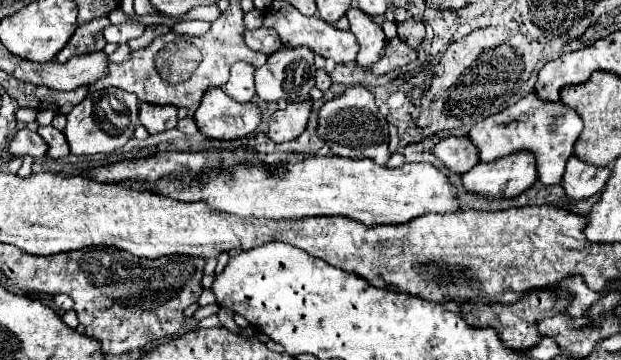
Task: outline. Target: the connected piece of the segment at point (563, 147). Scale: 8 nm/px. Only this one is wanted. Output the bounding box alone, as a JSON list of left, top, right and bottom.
[468,92,582,186]

